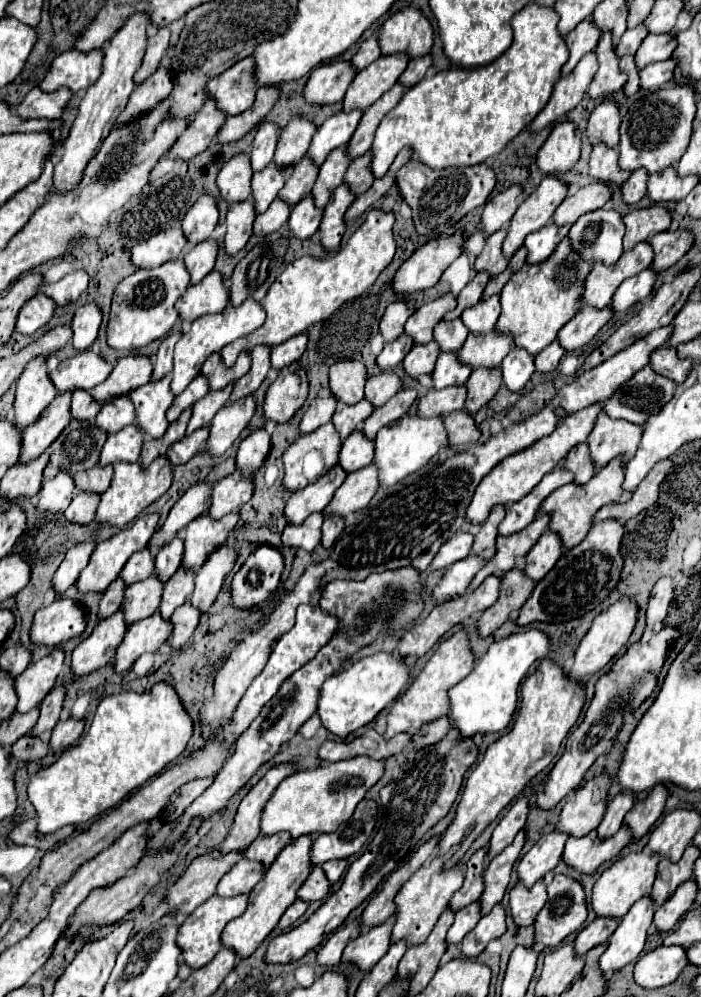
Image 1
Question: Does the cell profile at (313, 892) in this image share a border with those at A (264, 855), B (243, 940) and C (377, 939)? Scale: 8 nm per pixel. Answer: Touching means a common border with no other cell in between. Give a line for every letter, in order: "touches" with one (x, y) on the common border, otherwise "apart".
A: apart
B: touches (302, 883)
C: apart

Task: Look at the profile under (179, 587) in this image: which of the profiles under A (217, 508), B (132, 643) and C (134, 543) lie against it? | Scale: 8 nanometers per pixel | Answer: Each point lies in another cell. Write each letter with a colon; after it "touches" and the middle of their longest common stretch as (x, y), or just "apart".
A: apart
B: touches (161, 615)
C: apart

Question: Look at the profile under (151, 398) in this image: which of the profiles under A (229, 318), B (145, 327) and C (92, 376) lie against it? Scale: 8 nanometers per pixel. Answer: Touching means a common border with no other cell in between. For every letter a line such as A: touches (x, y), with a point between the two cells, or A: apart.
A: touches (170, 385)
B: apart
C: apart

